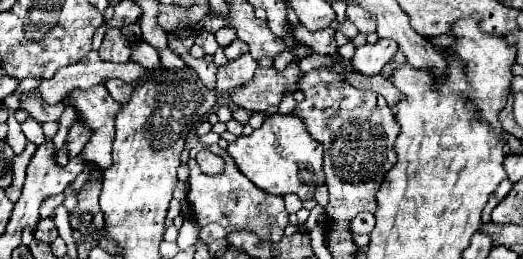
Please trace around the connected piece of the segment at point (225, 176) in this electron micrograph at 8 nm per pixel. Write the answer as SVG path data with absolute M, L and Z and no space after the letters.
M198 144L196 148L192 148L190 150L190 160L188 160L188 168L190 168L188 202L192 204L198 226L218 222L228 232L248 230L248 232L254 232L260 240L278 242L282 238L282 232L284 232L286 224L288 224L288 212L284 208L282 196L274 196L274 194L268 194L268 192L262 192L262 190L254 188L254 184L250 184L250 180L246 180L246 176L242 176L242 172L238 172L238 168L236 168L234 160L228 156L228 152L222 150L216 144L210 146L208 150L212 150L214 154L224 158L226 170L218 176L202 174L202 170L198 168L198 164L194 160L196 152L200 152L200 148L204 148L204 146Z

